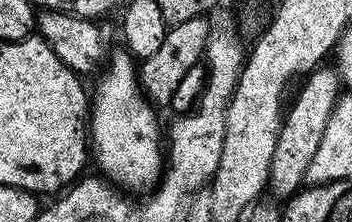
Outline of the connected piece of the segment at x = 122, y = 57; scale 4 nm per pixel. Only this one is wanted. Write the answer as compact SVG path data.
M119 50L113 55L111 52L99 76L101 79L96 83L96 95L94 91L90 103L90 151L94 163L96 159L101 167L99 170L103 178L125 192L144 193L159 183L166 163L162 150L162 127L160 131L160 123L156 120L157 108L142 97L138 86L138 67L133 56L127 50Z

